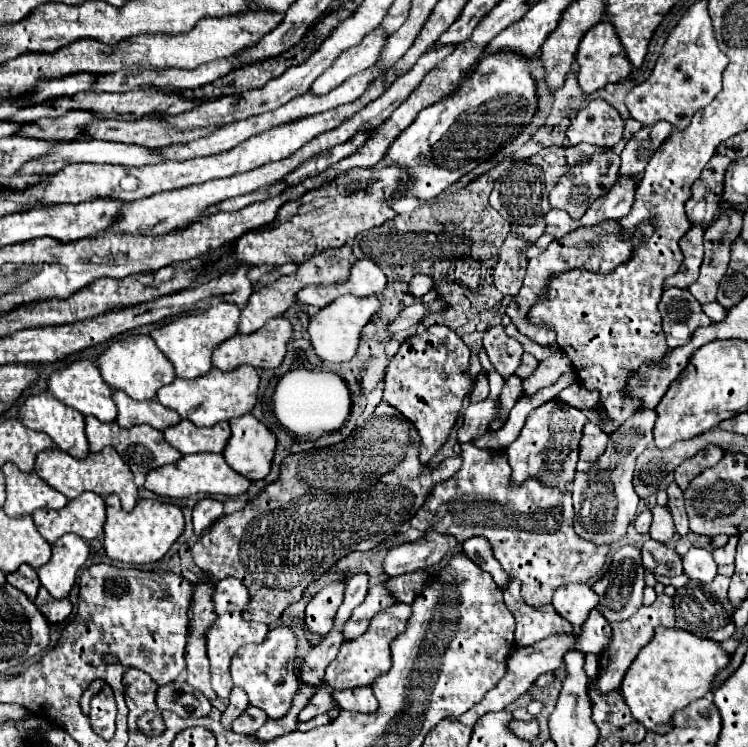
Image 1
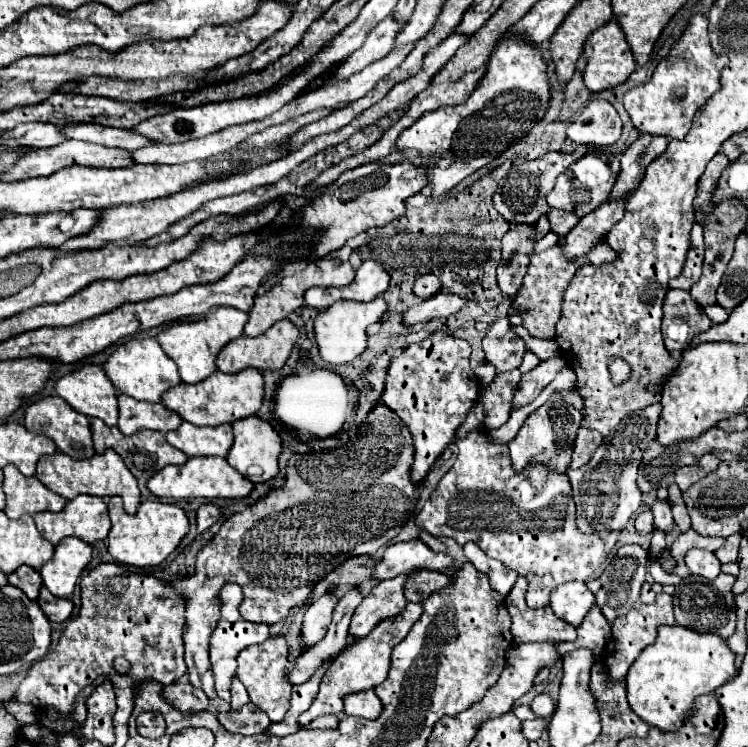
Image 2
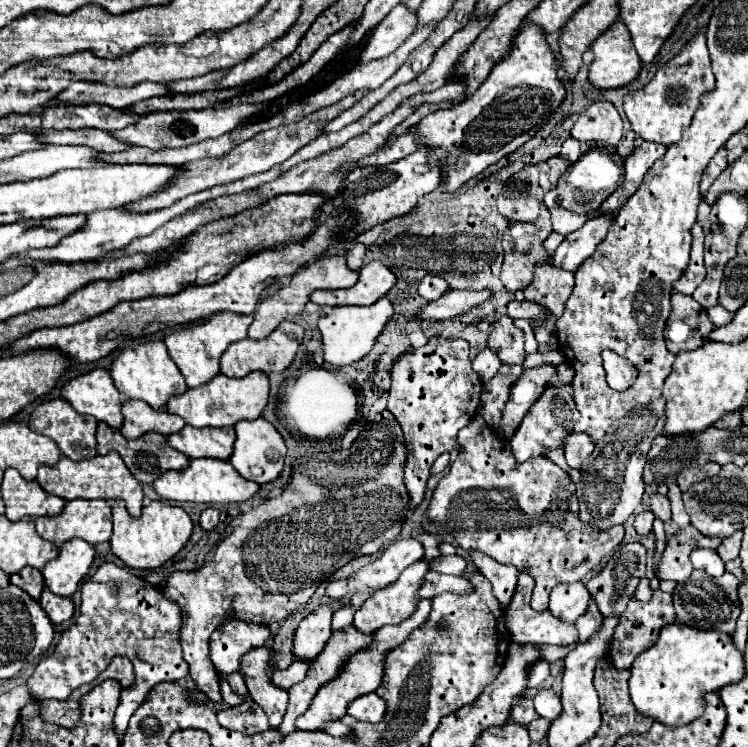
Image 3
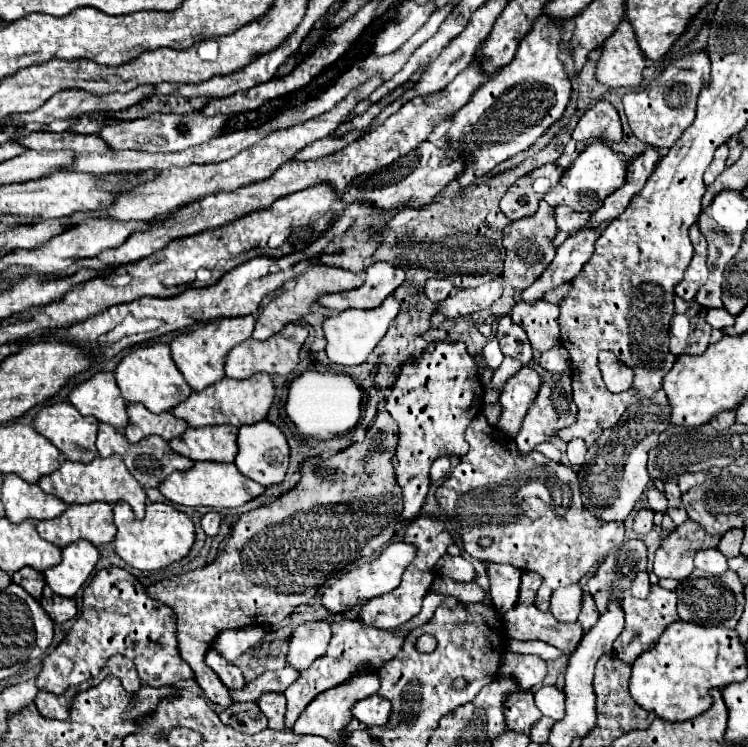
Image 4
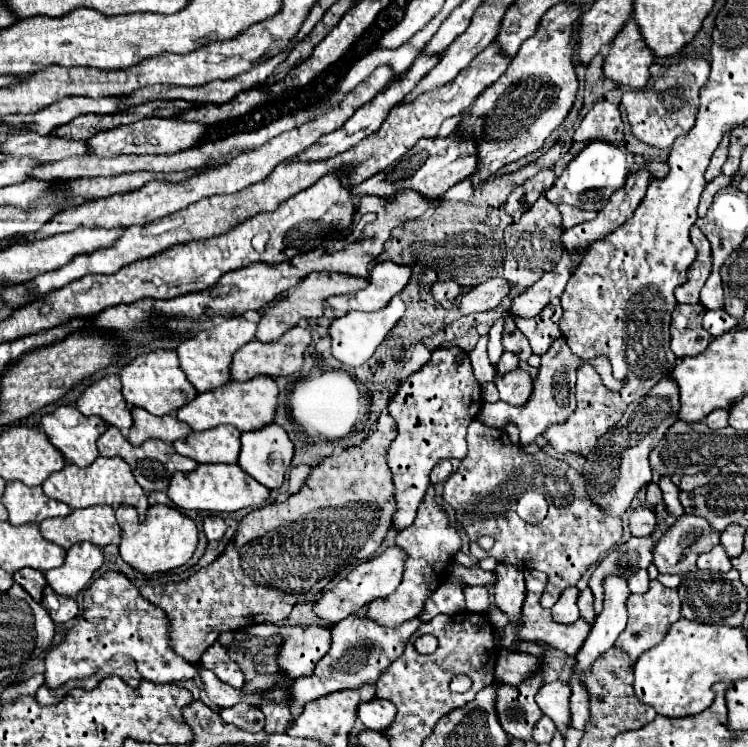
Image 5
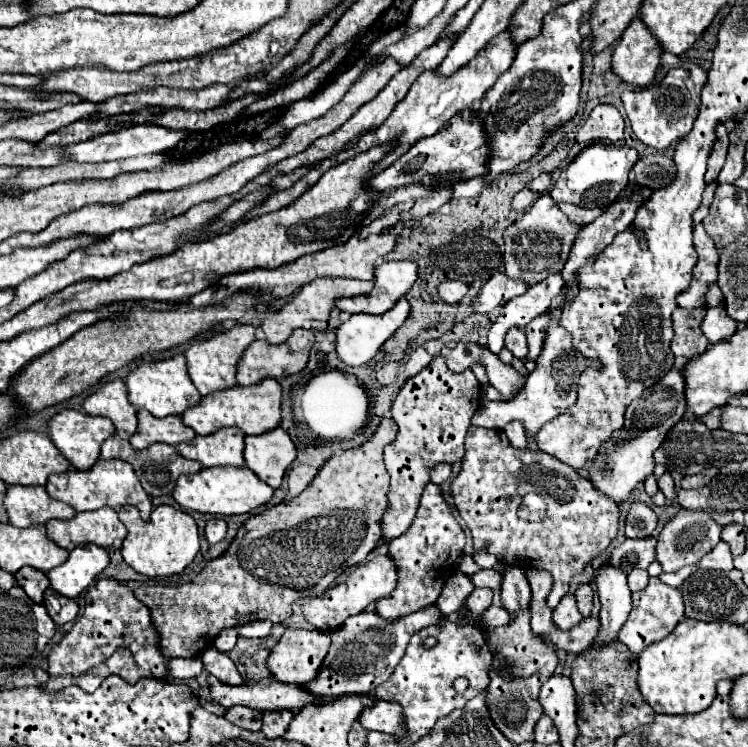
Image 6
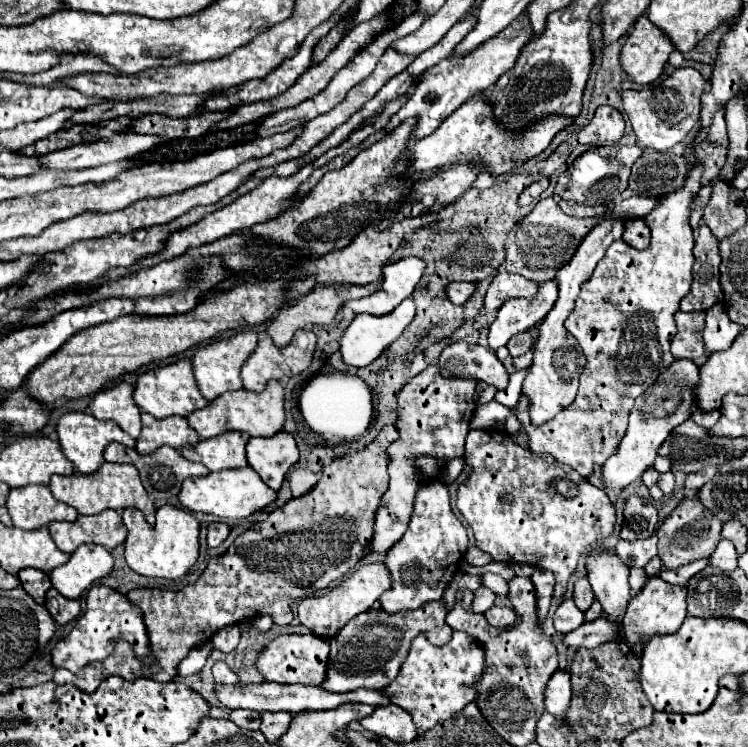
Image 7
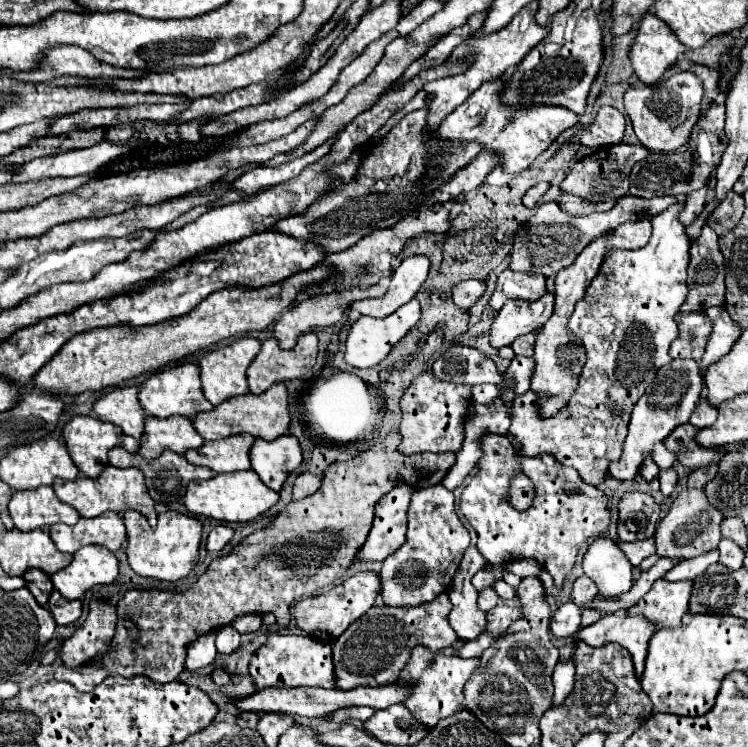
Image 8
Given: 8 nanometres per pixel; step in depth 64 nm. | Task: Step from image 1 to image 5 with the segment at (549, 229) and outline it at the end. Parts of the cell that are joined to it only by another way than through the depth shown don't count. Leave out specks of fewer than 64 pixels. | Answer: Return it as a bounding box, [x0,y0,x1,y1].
[558,204,596,228]

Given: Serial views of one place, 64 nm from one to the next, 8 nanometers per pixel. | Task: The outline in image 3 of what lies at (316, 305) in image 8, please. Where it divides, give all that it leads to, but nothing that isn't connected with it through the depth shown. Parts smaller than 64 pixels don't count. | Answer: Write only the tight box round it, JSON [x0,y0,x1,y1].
[248,256,358,340]

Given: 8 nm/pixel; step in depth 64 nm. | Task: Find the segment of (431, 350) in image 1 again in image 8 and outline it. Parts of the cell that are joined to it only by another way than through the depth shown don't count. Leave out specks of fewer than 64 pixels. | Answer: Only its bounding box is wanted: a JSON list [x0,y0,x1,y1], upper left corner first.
[356,372,470,562]

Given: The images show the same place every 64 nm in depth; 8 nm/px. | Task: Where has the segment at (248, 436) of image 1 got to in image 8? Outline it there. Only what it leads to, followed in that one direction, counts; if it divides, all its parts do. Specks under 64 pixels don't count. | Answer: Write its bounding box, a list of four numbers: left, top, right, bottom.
[250,434,302,492]

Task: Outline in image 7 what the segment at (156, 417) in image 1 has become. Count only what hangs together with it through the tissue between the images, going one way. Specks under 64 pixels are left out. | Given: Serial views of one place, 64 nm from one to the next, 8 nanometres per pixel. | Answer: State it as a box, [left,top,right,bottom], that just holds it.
[136,414,200,454]

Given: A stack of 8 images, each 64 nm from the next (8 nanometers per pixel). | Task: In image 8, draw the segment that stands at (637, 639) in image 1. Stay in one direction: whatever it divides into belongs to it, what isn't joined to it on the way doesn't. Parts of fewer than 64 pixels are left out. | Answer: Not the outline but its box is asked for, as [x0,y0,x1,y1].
[628,580,694,628]

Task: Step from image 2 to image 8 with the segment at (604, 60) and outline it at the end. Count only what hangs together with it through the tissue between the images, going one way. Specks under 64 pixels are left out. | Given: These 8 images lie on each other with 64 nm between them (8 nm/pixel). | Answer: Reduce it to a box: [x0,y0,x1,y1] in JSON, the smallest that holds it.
[630,12,686,84]

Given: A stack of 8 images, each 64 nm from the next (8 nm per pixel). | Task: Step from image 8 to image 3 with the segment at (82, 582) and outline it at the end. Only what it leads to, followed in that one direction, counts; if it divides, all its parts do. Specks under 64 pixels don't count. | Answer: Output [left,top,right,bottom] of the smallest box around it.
[42,538,96,596]

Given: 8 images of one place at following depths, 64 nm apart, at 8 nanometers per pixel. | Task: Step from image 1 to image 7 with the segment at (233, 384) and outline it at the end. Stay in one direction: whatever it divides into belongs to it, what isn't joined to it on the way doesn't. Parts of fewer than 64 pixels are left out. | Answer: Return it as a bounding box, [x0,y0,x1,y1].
[188,380,284,438]

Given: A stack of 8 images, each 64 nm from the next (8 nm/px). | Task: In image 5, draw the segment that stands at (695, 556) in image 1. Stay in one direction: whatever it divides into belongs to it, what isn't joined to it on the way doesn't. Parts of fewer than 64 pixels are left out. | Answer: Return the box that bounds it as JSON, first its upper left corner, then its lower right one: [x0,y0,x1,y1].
[698,544,732,572]

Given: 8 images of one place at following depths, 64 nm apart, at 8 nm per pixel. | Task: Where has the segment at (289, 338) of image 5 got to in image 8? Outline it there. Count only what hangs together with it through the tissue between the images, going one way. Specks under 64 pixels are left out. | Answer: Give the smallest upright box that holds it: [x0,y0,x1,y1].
[248,332,318,394]

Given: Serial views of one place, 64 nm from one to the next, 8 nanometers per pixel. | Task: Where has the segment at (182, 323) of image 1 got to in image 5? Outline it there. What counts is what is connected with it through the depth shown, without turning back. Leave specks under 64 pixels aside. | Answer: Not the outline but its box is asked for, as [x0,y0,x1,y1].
[176,316,256,392]

